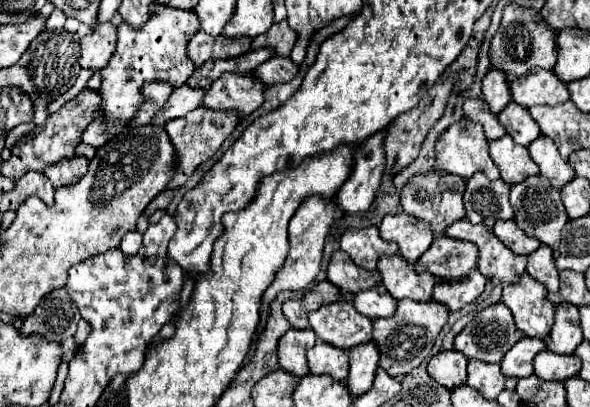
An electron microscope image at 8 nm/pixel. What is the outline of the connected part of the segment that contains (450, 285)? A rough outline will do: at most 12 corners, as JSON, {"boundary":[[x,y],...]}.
{"boundary":[[472,270],[468,282],[438,282],[432,300],[462,310],[484,290]]}

